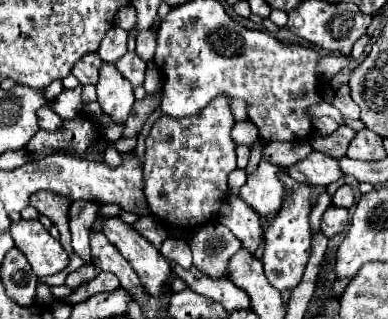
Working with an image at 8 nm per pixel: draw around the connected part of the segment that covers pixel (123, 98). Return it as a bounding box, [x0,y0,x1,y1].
[97,63,135,121]

